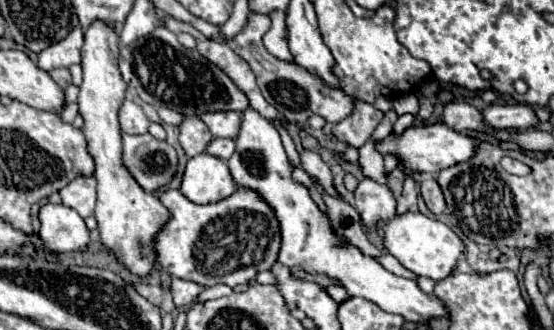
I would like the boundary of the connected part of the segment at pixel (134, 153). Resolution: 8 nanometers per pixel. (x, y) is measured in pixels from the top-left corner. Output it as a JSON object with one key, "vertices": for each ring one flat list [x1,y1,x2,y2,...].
{"vertices":[[122,135,122,165,148,193,168,189,178,169,178,155,172,145,146,135]]}

